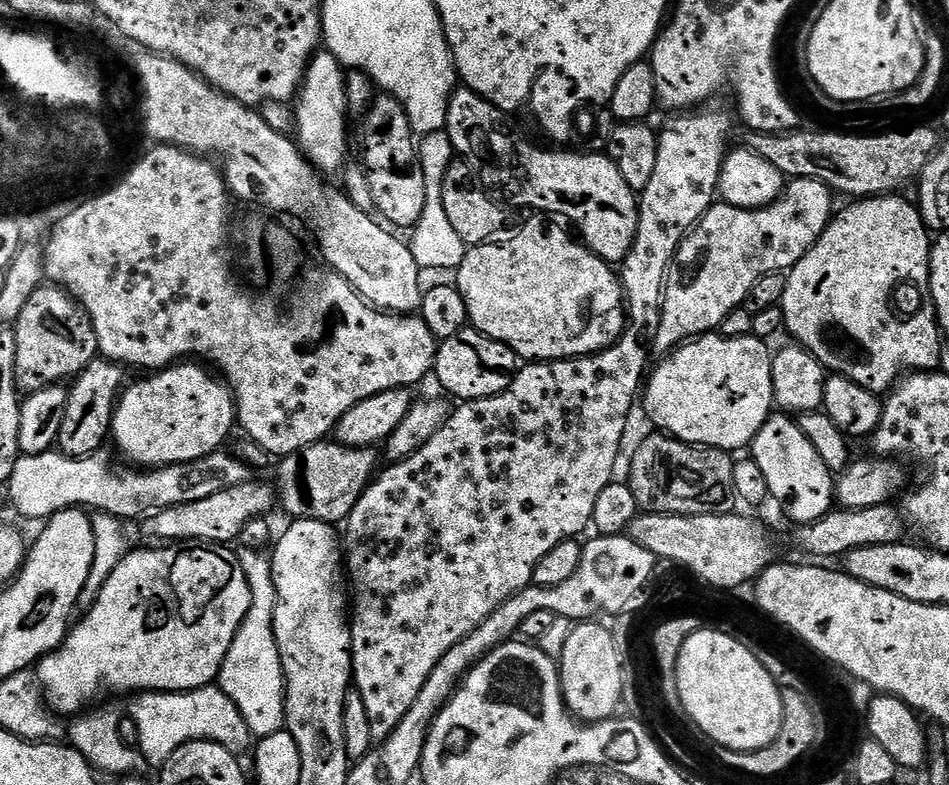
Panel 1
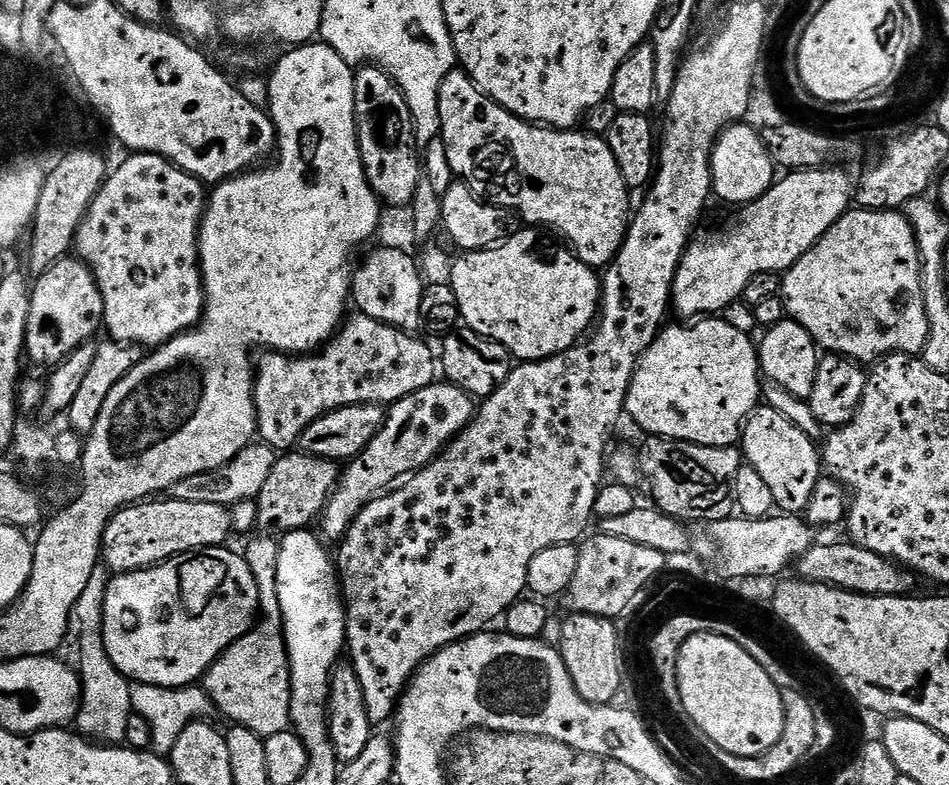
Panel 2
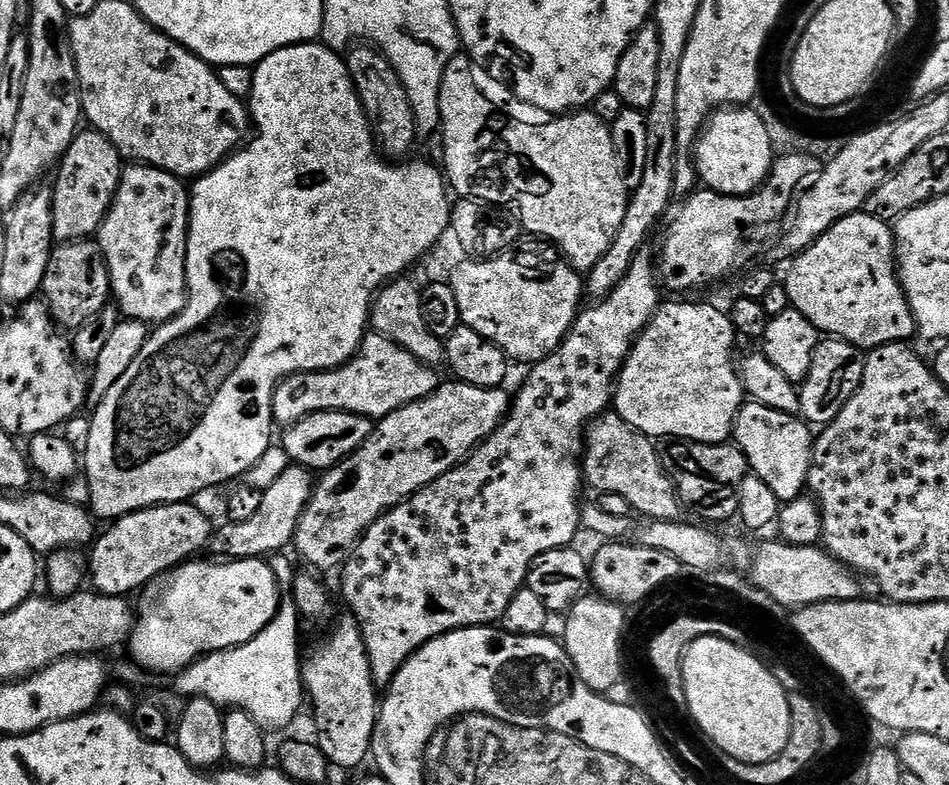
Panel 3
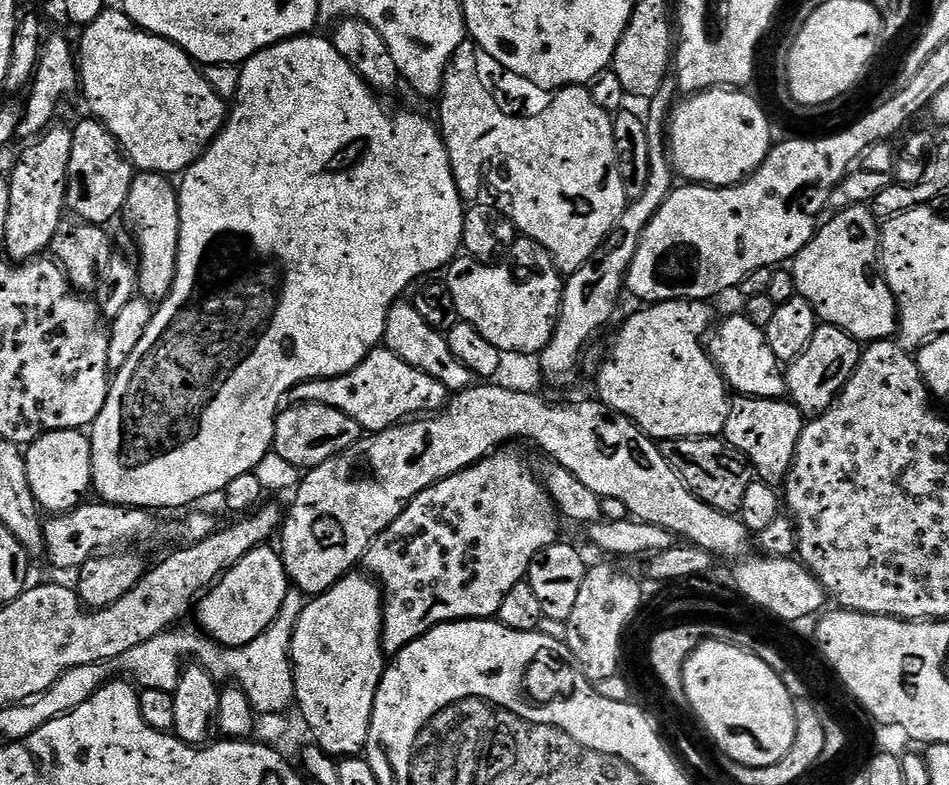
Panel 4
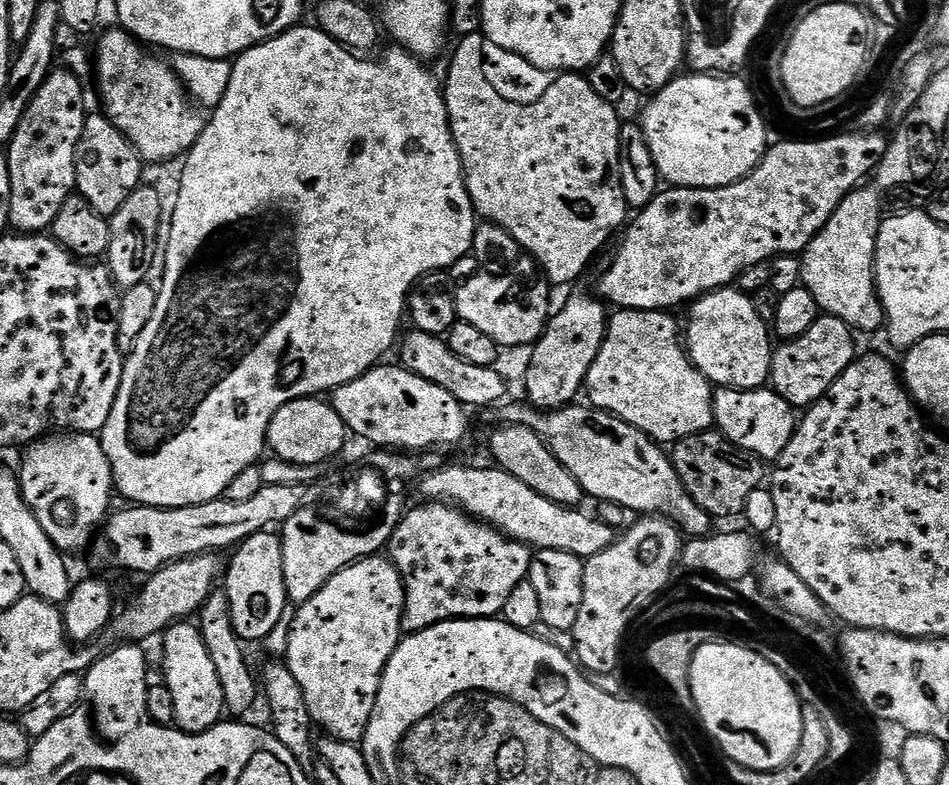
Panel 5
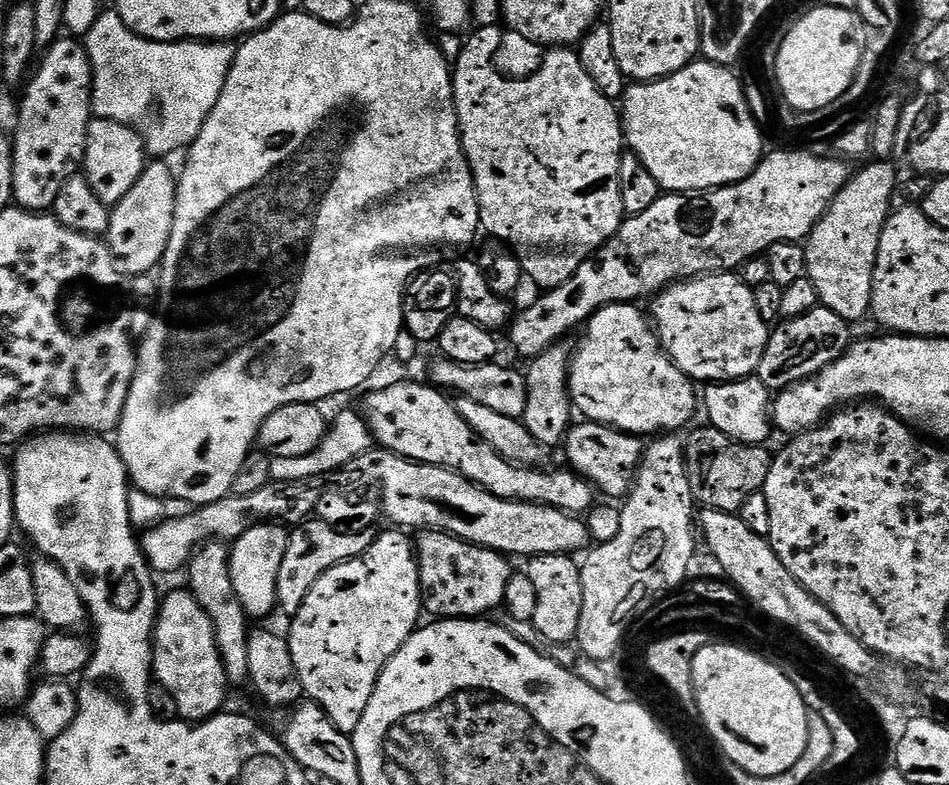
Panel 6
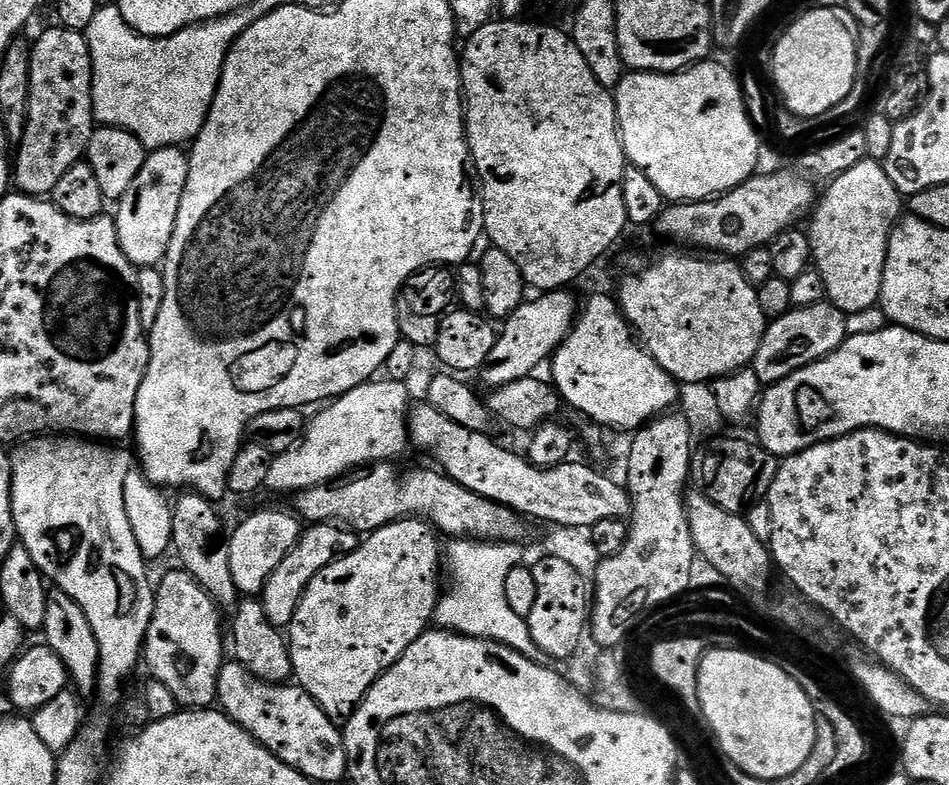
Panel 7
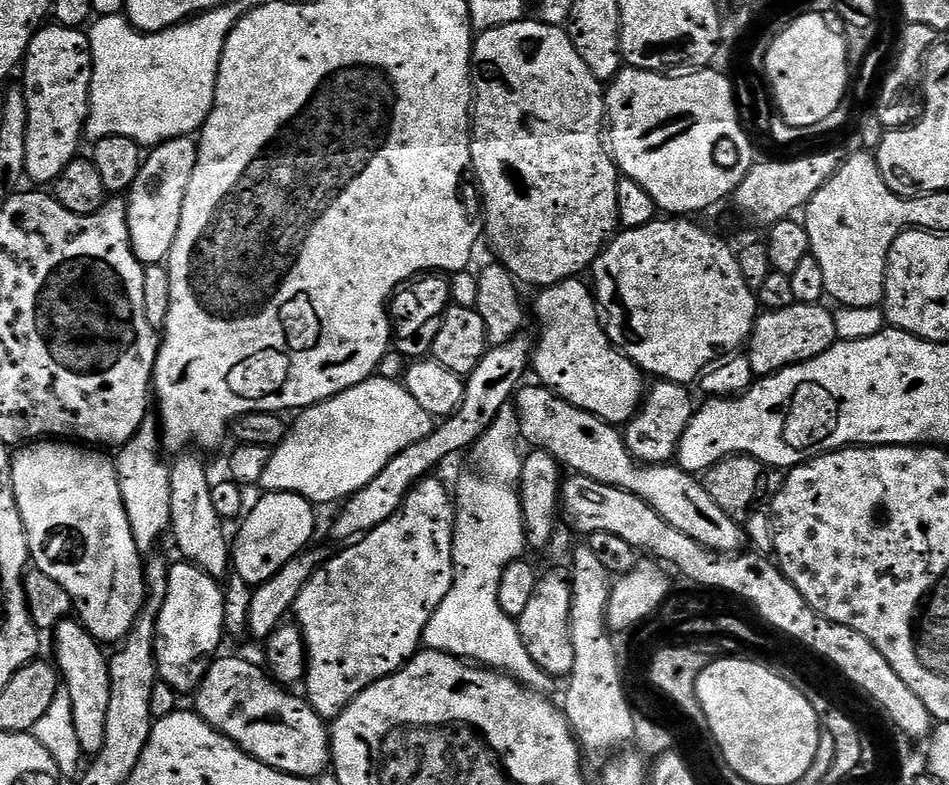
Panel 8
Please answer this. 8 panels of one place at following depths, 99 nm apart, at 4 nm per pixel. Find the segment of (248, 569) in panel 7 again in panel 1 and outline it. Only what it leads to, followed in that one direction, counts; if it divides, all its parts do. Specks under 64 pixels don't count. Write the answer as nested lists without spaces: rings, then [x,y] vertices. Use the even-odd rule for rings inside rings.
[[[181,540],[179,542],[168,542],[163,546],[152,546],[156,548],[140,548],[129,551],[127,556],[114,566],[114,574],[106,578],[106,586],[98,594],[92,607],[83,613],[81,620],[77,619],[71,625],[70,631],[64,637],[63,644],[55,652],[49,652],[47,656],[39,661],[40,676],[38,683],[42,689],[45,704],[55,715],[61,718],[75,718],[85,710],[91,709],[97,703],[103,692],[128,692],[127,694],[139,694],[141,692],[188,692],[195,688],[206,687],[220,675],[220,667],[250,610],[250,586],[246,582],[246,574],[242,574],[242,566],[238,562],[236,552],[231,547],[199,540]]]

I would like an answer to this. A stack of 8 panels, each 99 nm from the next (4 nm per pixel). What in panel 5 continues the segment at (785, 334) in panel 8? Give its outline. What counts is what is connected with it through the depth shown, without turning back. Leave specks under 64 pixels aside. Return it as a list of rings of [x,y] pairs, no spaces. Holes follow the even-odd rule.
[[[821,314],[814,326],[806,330],[806,334],[783,341],[773,351],[770,377],[772,391],[786,398],[786,402],[790,402],[793,409],[811,408],[823,398],[826,390],[830,390],[830,386],[834,386],[836,379],[849,368],[852,361],[857,359],[855,338],[857,339],[853,329],[846,322],[842,322],[842,318]]]

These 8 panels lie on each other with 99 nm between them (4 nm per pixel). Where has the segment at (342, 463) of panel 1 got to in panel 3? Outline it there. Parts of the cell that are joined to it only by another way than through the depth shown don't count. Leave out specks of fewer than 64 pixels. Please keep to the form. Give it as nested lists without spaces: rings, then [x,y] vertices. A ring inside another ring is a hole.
[[[289,466],[275,480],[274,486],[264,489],[262,506],[250,522],[224,522],[212,533],[210,552],[213,557],[224,560],[259,560],[280,554],[296,539],[298,522],[312,497],[314,476],[309,469]]]

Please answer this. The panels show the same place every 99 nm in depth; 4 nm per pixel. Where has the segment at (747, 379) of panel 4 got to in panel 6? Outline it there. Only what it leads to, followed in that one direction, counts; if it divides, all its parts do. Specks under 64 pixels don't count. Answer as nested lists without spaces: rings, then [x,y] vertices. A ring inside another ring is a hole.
[[[731,271],[681,280],[651,301],[660,346],[693,382],[742,380],[755,373],[768,345],[769,321],[758,314],[754,294]]]

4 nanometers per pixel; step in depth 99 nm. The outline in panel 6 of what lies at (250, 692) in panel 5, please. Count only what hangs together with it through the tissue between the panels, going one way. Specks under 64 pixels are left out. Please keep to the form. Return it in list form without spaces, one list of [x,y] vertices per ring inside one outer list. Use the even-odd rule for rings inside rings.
[[[209,542],[200,545],[192,554],[186,565],[188,584],[192,597],[206,610],[206,618],[210,618],[210,626],[214,626],[214,642],[218,646],[218,654],[222,658],[224,673],[229,685],[242,686],[248,684],[246,659],[246,642],[250,631],[250,618],[244,613],[242,602],[234,590],[234,582],[230,574],[230,548],[224,542]]]

